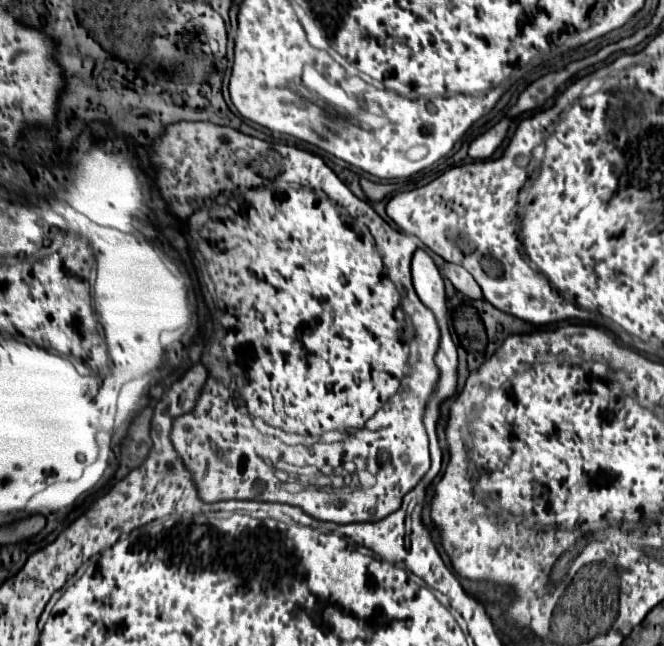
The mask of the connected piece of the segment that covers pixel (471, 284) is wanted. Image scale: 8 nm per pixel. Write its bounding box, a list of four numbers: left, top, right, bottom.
[441,262,483,300]

